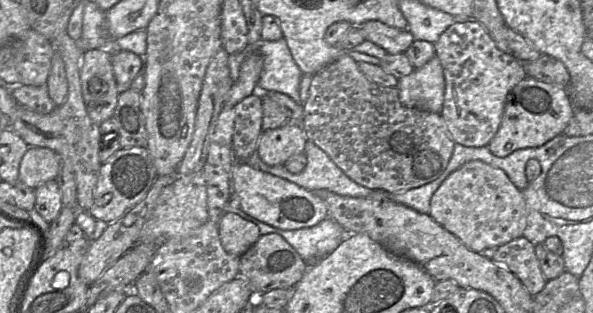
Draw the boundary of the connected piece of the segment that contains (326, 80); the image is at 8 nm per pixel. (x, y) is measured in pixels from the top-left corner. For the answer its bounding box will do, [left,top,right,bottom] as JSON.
[302,52,455,194]

